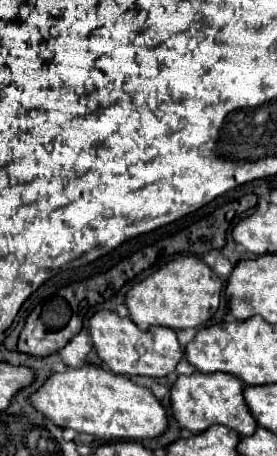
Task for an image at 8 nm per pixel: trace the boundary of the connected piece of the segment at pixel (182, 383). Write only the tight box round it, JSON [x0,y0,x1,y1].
[170,373,258,437]

